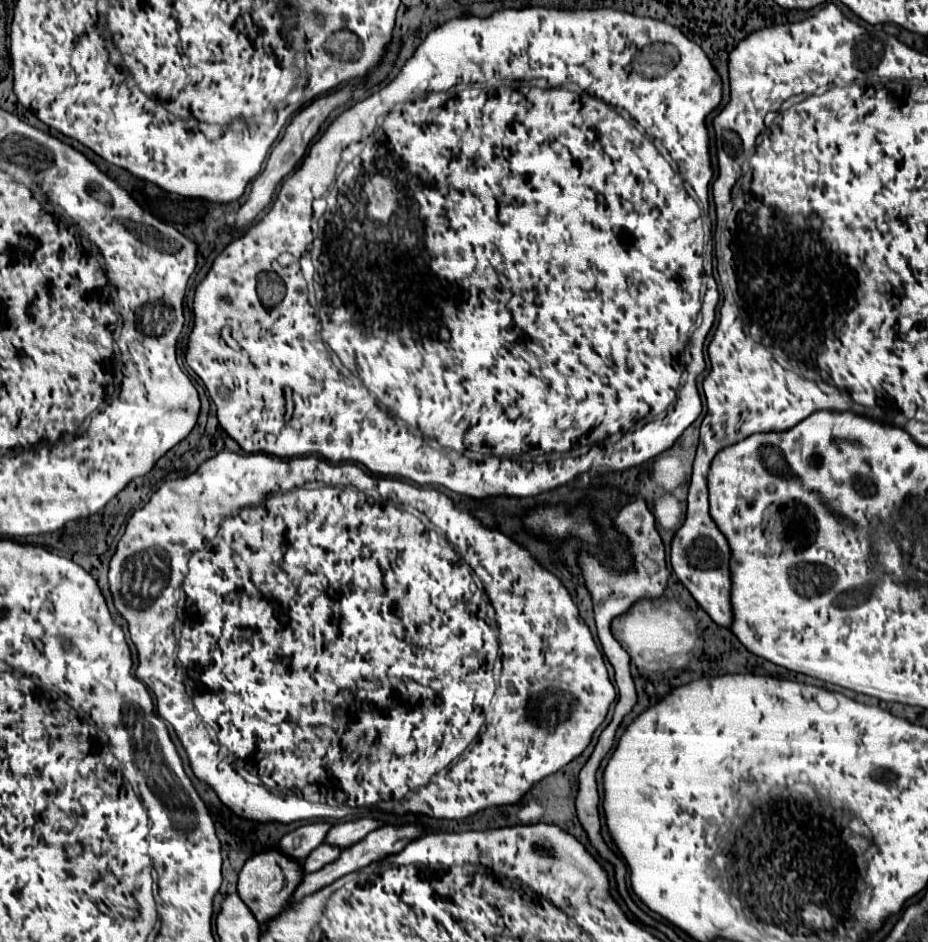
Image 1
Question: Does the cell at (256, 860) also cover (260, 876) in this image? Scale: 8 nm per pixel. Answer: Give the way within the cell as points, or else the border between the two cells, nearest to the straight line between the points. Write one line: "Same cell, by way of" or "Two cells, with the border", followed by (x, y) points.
Same cell, by way of (258, 868)

